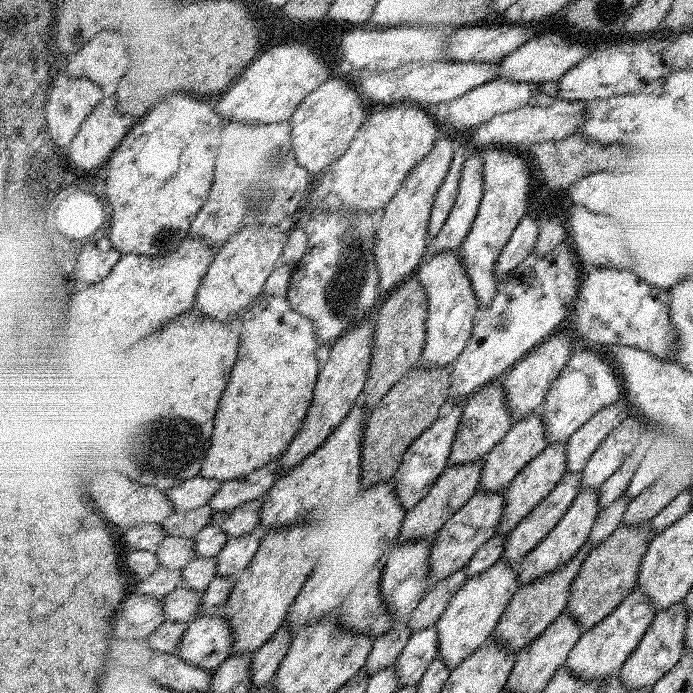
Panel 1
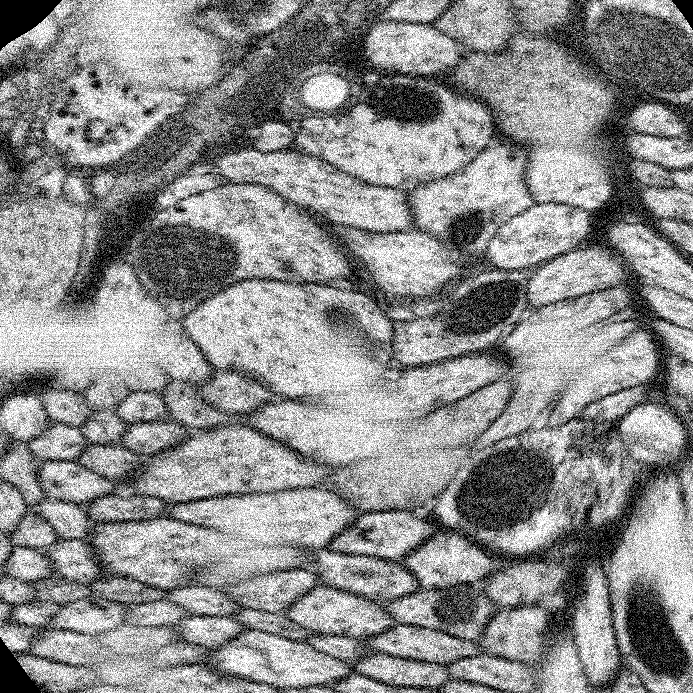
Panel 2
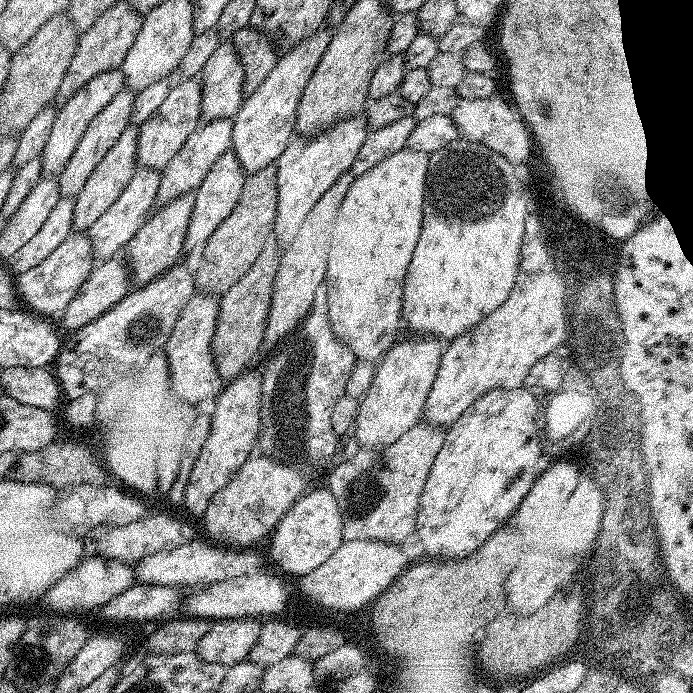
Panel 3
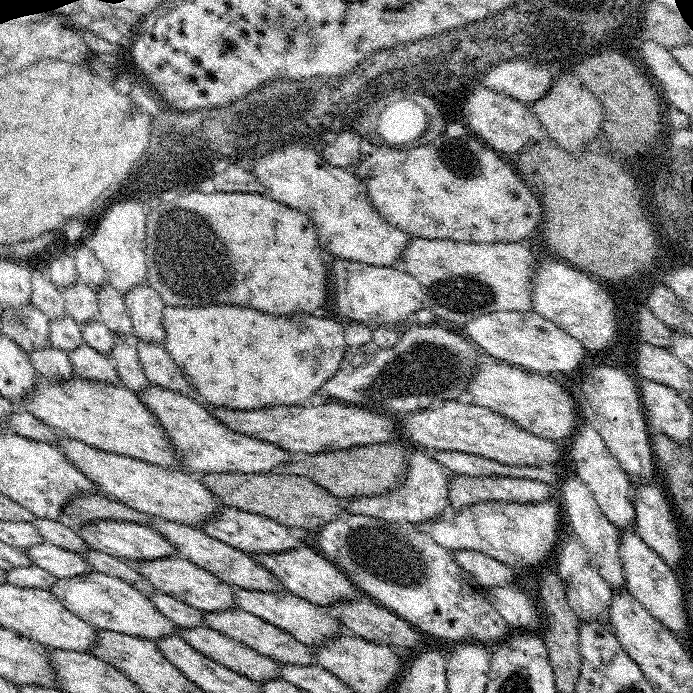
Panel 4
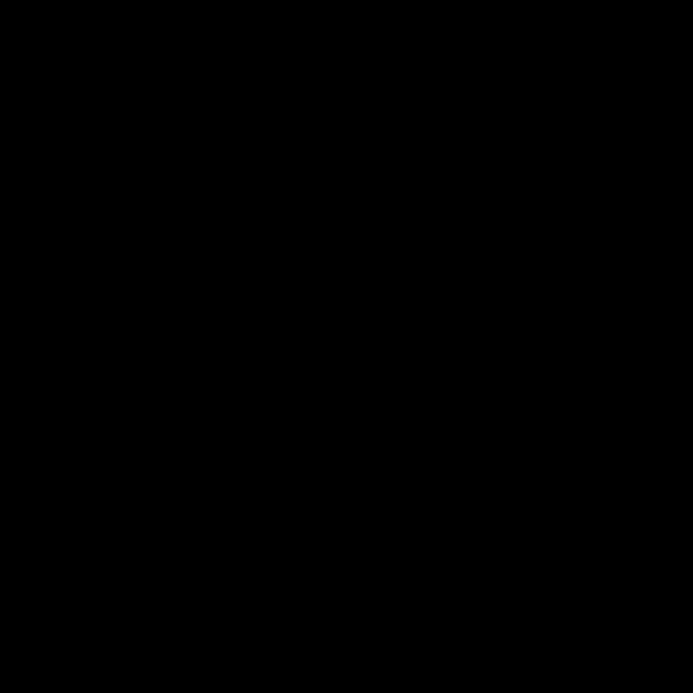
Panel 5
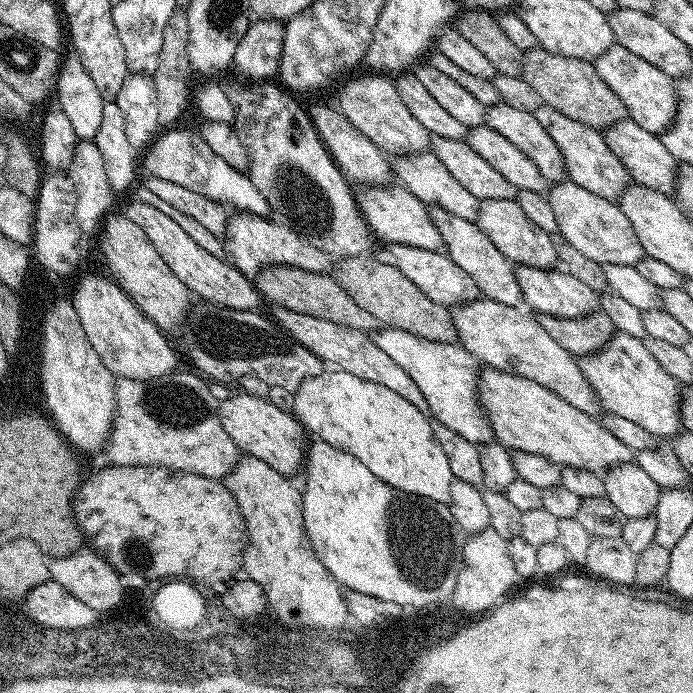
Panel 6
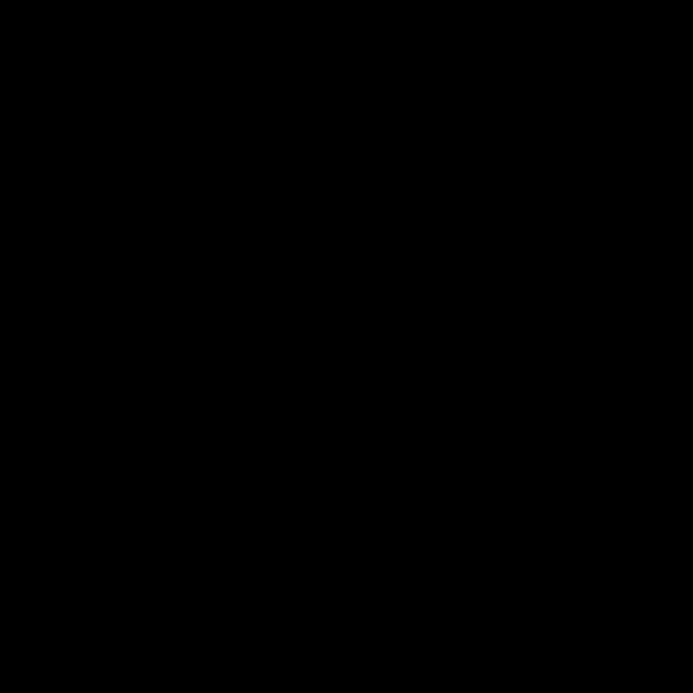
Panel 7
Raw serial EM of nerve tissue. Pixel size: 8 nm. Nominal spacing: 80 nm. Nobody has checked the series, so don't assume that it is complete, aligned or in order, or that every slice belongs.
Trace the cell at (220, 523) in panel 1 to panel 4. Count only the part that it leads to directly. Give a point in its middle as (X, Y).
(126, 358)

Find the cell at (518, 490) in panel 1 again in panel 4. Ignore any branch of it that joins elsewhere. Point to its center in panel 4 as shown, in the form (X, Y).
(258, 634)

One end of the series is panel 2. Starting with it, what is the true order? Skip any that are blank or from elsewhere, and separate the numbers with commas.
2, 4, 6, 3, 1

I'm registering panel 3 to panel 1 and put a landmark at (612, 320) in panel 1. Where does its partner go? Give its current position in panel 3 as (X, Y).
(29, 330)

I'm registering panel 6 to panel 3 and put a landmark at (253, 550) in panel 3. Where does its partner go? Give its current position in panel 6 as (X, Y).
(103, 258)

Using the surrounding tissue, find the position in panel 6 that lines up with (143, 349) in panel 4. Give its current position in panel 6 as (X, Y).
(471, 467)

